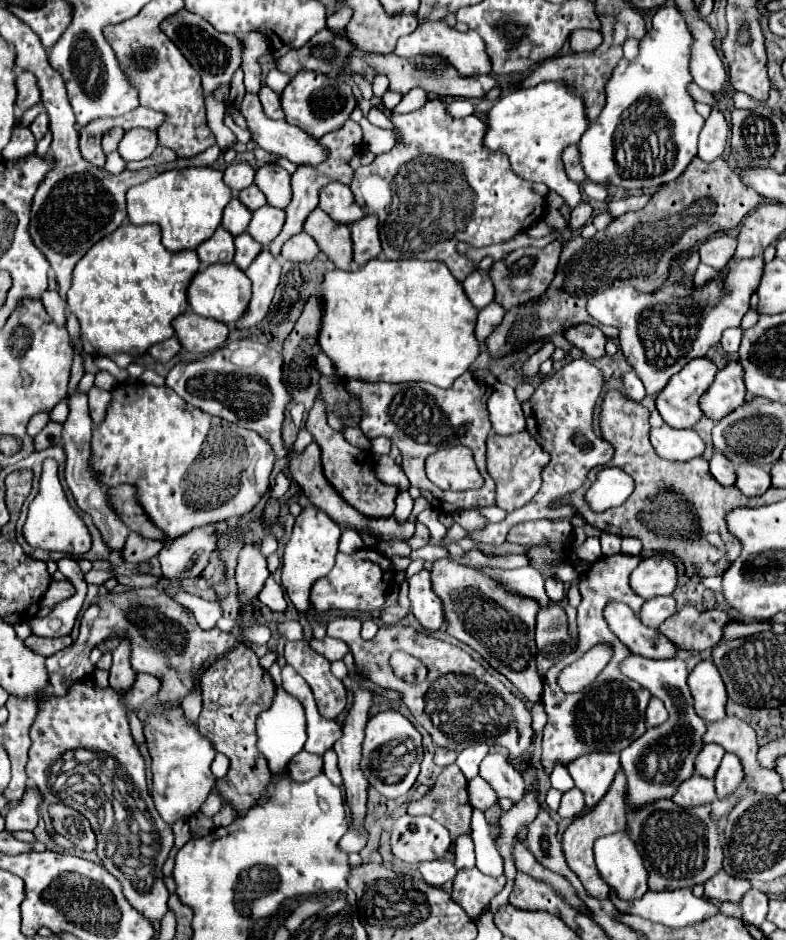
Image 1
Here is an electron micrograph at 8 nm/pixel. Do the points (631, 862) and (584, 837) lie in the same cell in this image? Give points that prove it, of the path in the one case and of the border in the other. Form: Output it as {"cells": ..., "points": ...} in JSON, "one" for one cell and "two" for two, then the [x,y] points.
{"cells":"two","points":[[610,890],[605,880],[601,879],[600,871],[597,871],[593,847],[595,841],[600,836],[617,832],[626,826]]}

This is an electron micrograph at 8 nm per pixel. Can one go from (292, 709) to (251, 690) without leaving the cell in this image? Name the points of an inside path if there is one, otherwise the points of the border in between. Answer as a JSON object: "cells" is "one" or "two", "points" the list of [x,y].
{"cells":"two","points":[[268,671],[275,683],[275,696],[270,708],[264,710],[258,716],[256,732],[258,735],[258,750],[266,757],[271,773]]}

